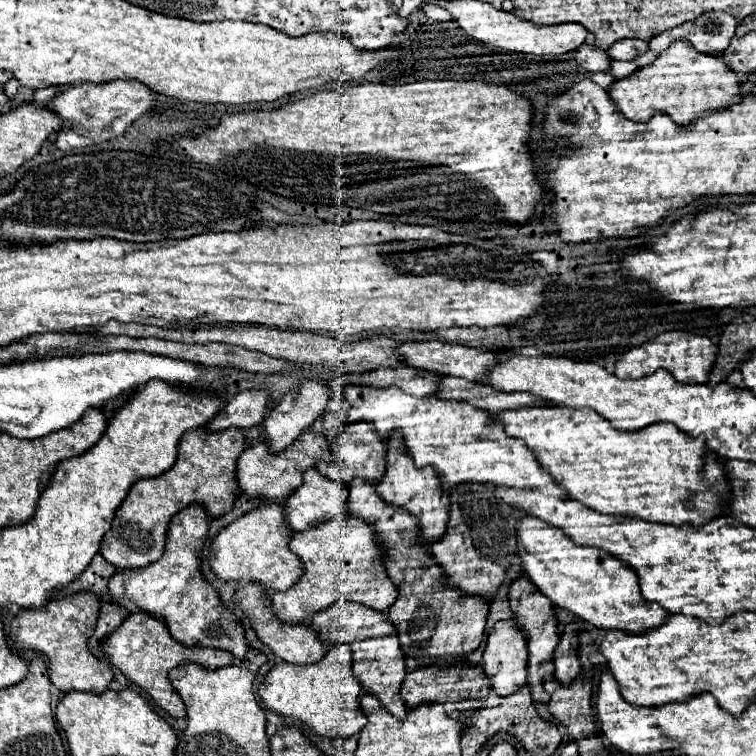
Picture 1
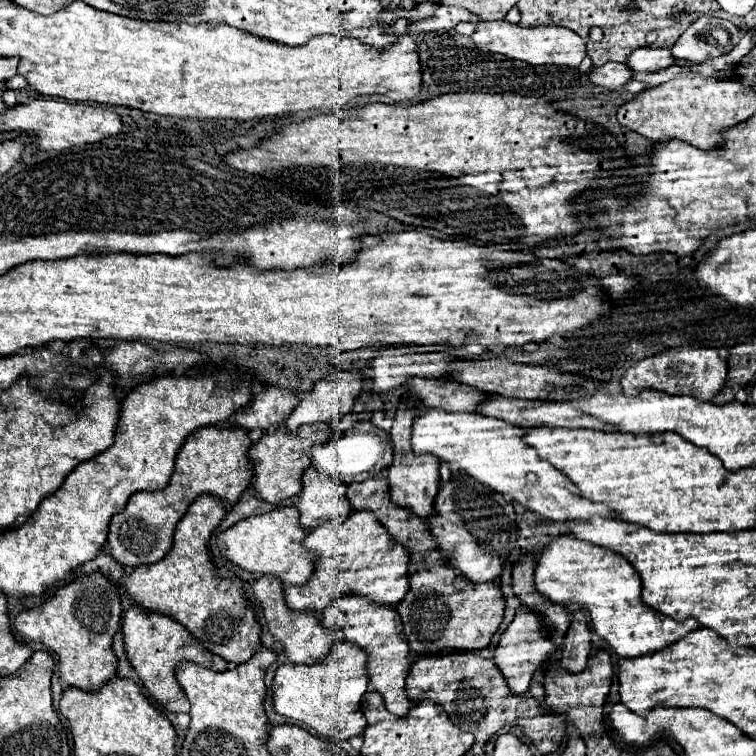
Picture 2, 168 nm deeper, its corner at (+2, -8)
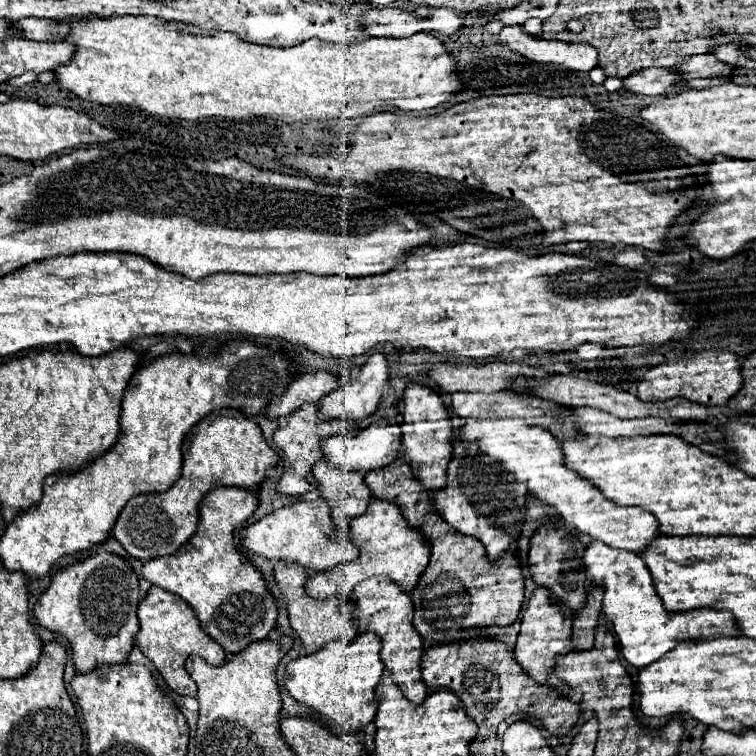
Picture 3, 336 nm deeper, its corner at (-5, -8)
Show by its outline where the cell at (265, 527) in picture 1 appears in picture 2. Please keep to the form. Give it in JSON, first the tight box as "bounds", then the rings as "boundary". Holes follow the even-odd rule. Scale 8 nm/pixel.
{"bounds":[217,506,313,586],"boundary":[[[295,506],[275,508],[267,514],[249,516],[217,536],[219,552],[249,574],[271,574],[285,586],[301,586],[313,574],[313,556],[303,548],[305,530],[299,526],[299,510]]]}

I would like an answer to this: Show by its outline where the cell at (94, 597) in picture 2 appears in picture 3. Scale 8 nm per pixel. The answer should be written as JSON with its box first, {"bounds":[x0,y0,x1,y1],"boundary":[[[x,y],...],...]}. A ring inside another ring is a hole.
{"bounds":[34,552,138,672],"boundary":[[[98,552],[56,572],[36,602],[34,616],[44,628],[62,634],[70,642],[76,670],[90,672],[100,664],[126,662],[138,634],[138,602],[138,576],[128,560],[110,552]]]}

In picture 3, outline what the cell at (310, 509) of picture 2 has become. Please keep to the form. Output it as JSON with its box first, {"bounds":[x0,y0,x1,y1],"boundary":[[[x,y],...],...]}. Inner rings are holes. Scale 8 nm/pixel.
{"bounds":[314,460,372,518],"boundary":[[[326,460],[314,464],[314,476],[322,496],[332,504],[334,518],[356,518],[368,508],[372,494],[364,482],[364,474],[340,470],[330,466]]]}

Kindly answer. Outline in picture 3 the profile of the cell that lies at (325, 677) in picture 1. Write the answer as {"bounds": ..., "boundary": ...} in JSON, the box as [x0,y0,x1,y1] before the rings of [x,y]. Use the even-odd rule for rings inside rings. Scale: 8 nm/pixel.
{"bounds":[284,632,384,728],"boundary":[[[362,632],[348,644],[342,644],[340,640],[328,642],[322,650],[308,654],[308,656],[302,656],[302,658],[296,658],[286,666],[286,674],[284,674],[286,690],[290,692],[292,698],[310,706],[312,710],[316,710],[324,718],[330,718],[342,726],[364,728],[376,716],[378,700],[376,700],[374,690],[376,690],[376,686],[384,674],[384,662],[380,660],[380,648],[382,648],[380,638],[374,632]]]}

